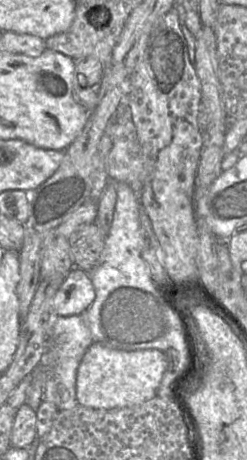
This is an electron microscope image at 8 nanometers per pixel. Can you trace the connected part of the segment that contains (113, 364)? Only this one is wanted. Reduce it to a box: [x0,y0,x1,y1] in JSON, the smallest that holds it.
[77,341,167,410]

